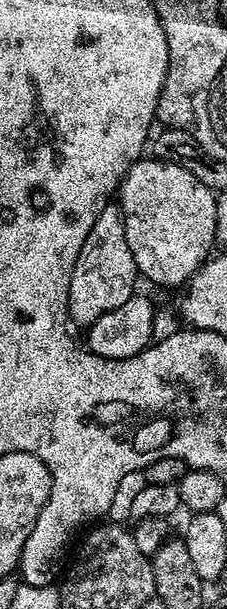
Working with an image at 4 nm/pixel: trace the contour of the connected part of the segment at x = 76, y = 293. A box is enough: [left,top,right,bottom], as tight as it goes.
[69,203,140,327]

